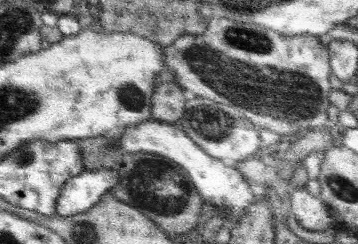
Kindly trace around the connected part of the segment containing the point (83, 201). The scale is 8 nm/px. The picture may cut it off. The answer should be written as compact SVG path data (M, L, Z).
M84 170L64 184L55 213L59 216L71 216L89 210L113 184L117 184L116 170Z

